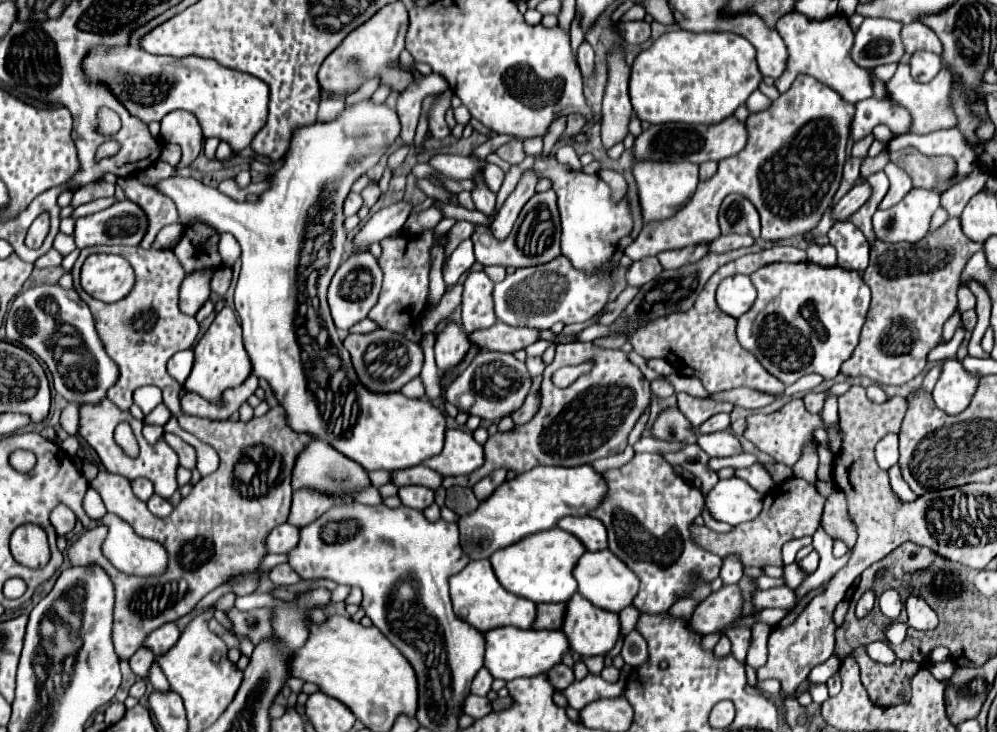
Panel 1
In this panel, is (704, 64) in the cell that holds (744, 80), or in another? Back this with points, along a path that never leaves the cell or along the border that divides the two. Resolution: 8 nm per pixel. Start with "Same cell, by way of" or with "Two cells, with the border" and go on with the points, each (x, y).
Same cell, by way of (733, 71)

